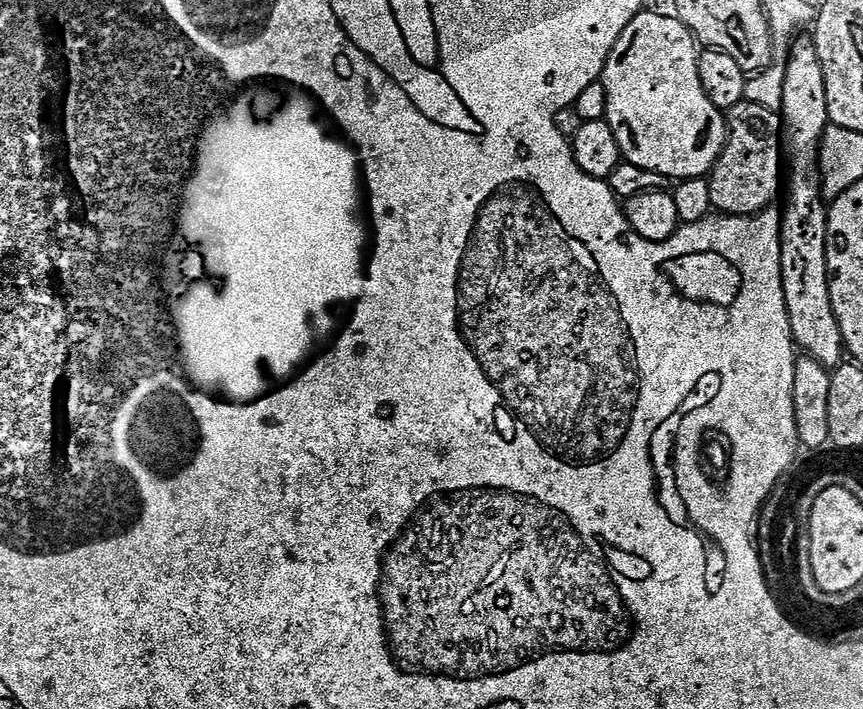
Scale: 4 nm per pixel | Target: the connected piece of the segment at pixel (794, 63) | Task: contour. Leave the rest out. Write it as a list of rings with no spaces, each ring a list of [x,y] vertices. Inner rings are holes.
[[[811,39],[799,40],[791,45],[790,55],[787,57],[789,60],[784,64],[784,85],[778,109],[783,124],[782,156],[785,161],[788,159],[788,193],[784,196],[784,217],[778,220],[780,277],[793,345],[803,355],[816,360],[821,367],[835,370],[845,359],[846,349],[828,290],[828,208],[822,195],[822,177],[818,167],[820,142],[824,139],[824,132],[830,127],[826,86],[815,43]]]

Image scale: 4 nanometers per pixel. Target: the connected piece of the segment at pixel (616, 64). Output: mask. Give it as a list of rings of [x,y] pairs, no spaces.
[[[648,11],[639,12],[630,26],[622,30],[604,64],[605,117],[620,147],[620,155],[627,163],[672,182],[707,177],[724,149],[725,113],[716,108],[702,90],[697,66],[700,52],[692,31],[675,15],[663,16],[660,12]]]

